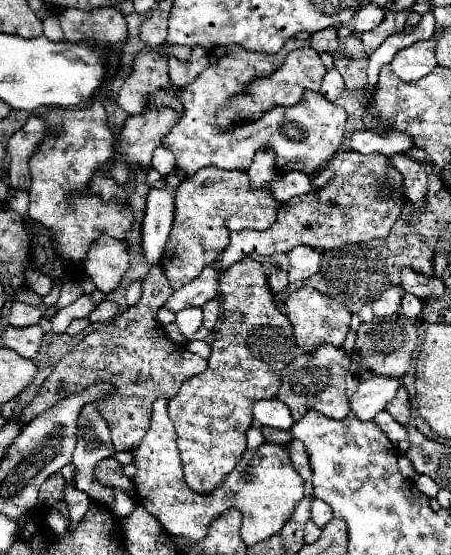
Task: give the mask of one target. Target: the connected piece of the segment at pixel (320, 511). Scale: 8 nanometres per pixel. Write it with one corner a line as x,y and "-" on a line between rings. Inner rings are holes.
322,499
312,501
312,521
318,527
324,527
332,519
332,507
328,503
322,503

